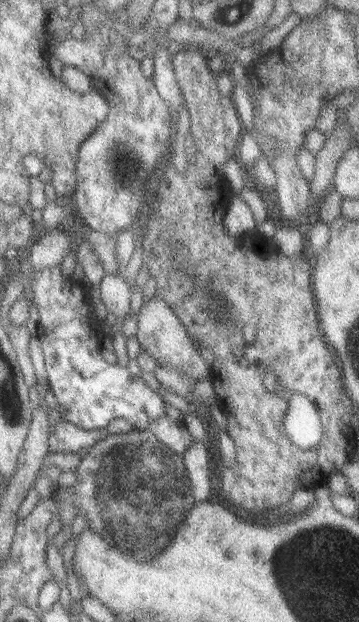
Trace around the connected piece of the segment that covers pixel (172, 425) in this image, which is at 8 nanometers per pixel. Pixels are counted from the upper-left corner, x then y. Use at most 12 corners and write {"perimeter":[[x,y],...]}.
{"perimeter":[[166,414],[146,429],[170,451],[182,455],[193,438]]}

